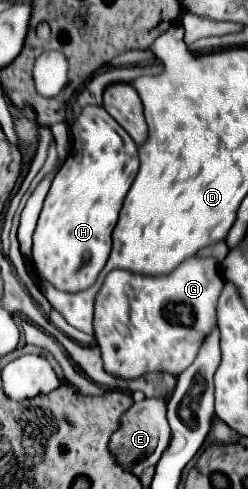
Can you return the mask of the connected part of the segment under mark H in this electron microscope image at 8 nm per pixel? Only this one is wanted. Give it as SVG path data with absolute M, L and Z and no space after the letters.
M86 106L80 116L70 126L72 132L72 148L52 180L48 196L44 200L44 208L38 220L38 228L34 232L34 248L32 260L38 274L50 280L58 290L64 292L80 292L94 284L98 274L102 272L110 246L112 246L112 230L116 226L124 196L138 172L138 146L134 140L118 126L118 122L102 108L102 106Z

